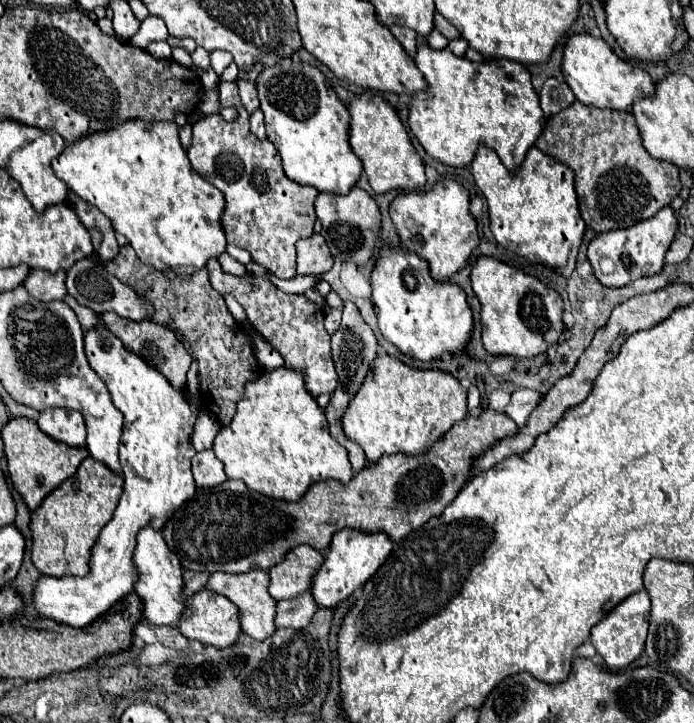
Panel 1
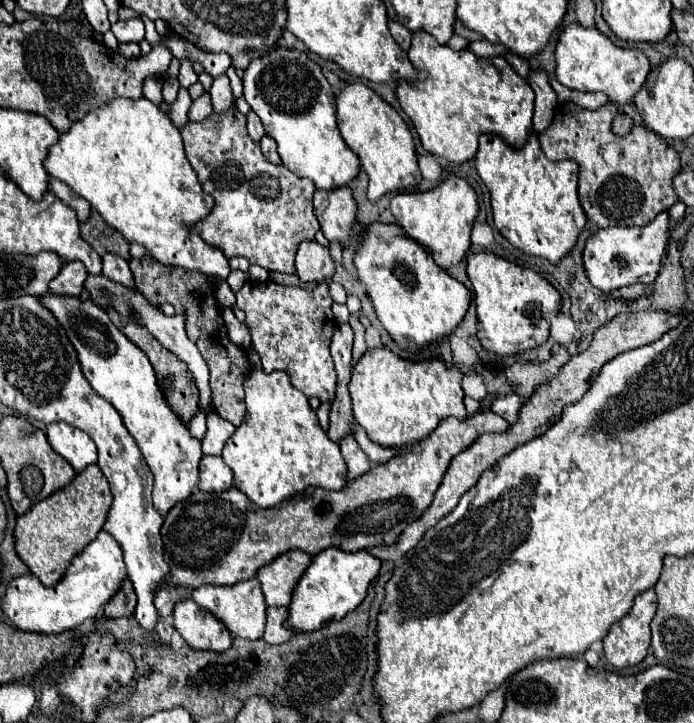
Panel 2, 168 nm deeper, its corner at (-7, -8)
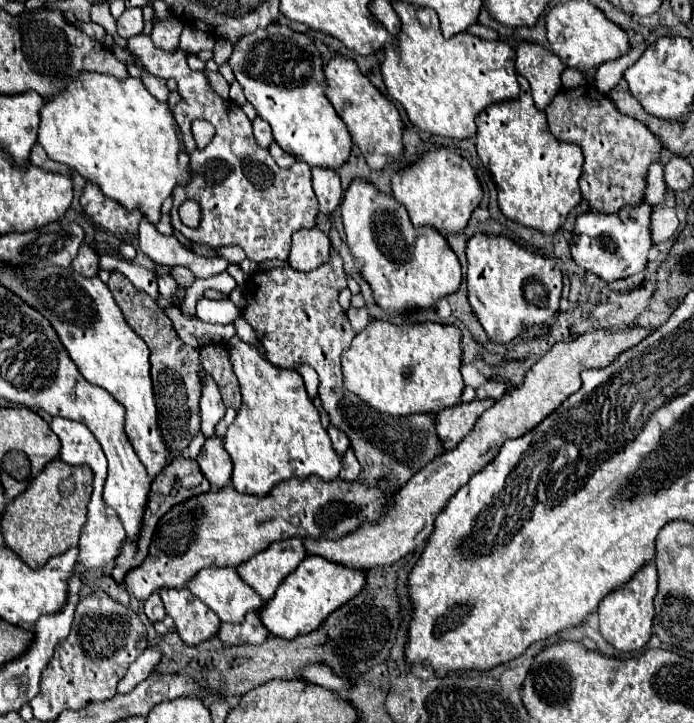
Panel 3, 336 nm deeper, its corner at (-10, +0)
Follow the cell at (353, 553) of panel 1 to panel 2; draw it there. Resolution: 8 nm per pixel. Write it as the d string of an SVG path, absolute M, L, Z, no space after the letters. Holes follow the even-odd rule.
M332 547L316 555L298 581L294 589L294 597L290 603L290 617L286 627L294 627L298 631L314 631L330 621L342 619L346 613L354 611L362 599L366 597L366 589L378 575L382 561L368 551L338 551L340 547Z

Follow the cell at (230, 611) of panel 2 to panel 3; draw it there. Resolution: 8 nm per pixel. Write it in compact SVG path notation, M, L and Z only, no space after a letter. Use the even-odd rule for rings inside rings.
M211 567L199 571L193 579L189 579L187 589L227 623L241 623L245 613L257 611L263 605L261 597L243 583L231 567Z

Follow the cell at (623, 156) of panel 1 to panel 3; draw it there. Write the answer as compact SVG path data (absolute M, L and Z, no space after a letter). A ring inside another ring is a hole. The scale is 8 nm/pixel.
M593 85L561 89L553 103L545 107L551 133L561 141L571 141L581 147L585 163L579 177L583 199L593 211L613 213L625 205L639 205L643 201L645 177L651 163L659 161L659 139L637 119L617 111L611 99Z

